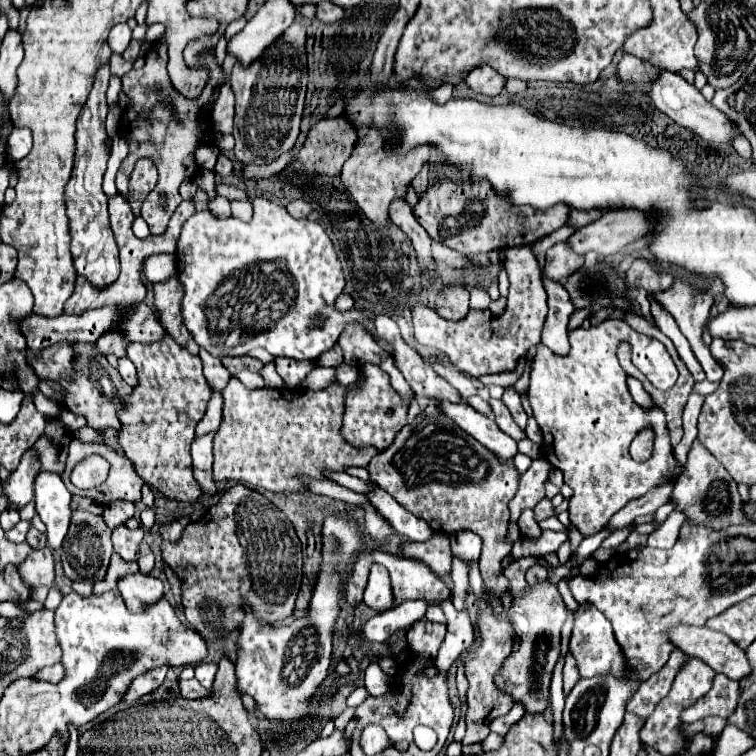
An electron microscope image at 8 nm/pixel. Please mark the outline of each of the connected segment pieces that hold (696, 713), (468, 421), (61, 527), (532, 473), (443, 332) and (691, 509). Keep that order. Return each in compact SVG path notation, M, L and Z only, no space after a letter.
M716 675L714 687L704 697L700 697L700 701L696 701L688 709L684 709L684 715L680 715L680 721L692 723L692 721L698 721L706 715L718 715L718 717L728 719L734 713L738 699L740 699L738 681Z
M440 403L444 415L448 415L460 429L478 439L490 453L496 453L500 461L512 461L518 453L518 445L512 437L502 433L492 417L480 415L468 403Z
M40 471L36 477L36 511L42 519L42 523L46 525L46 537L48 537L48 547L50 549L60 549L66 533L68 533L68 525L70 525L70 491L66 489L66 485L62 483L60 475L56 473L46 473Z
M534 459L530 469L520 477L520 489L510 501L510 521L516 521L516 517L522 513L522 509L530 507L534 509L544 497L544 483L548 481L550 463L546 459Z
M512 247L504 251L504 269L510 271L510 295L508 305L502 315L492 315L490 309L470 309L460 321L446 321L434 313L432 307L416 303L412 307L414 337L420 345L438 349L444 353L460 371L472 377L514 371L518 361L526 351L540 343L540 333L546 317L546 297L542 287L542 277L538 261L534 259L530 247Z
M698 439L692 443L692 449L688 453L688 463L676 481L672 503L676 503L676 509L688 515L690 523L702 523L712 529L746 523L746 515L742 513L742 497L736 489L736 481L720 465L720 461L716 461L712 453L708 453L708 449L700 445Z

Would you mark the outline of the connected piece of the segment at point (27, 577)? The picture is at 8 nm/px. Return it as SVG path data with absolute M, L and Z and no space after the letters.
M50 549L32 551L24 559L24 563L18 565L18 573L20 573L22 581L26 581L28 585L52 587L54 585L54 567L52 567L52 563L54 563L54 559L52 559Z

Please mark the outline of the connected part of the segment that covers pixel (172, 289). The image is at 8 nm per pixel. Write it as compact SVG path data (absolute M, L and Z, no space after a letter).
M170 277L168 281L154 283L154 307L158 311L160 323L168 331L168 335L174 337L176 343L180 343L190 353L198 355L198 345L192 341L192 335L188 333L182 317L180 317L180 281L178 277Z

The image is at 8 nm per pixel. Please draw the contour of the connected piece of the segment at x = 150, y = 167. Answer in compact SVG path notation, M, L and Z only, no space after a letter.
M140 159L130 175L130 191L128 191L128 203L134 217L140 215L140 205L146 199L146 195L154 189L156 181L158 181L158 173L154 163L148 159Z

